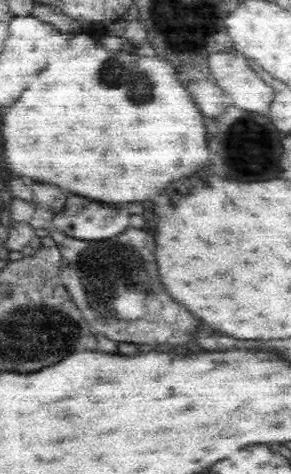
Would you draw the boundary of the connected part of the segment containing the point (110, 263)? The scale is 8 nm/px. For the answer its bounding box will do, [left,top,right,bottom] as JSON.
[51,227,207,349]

